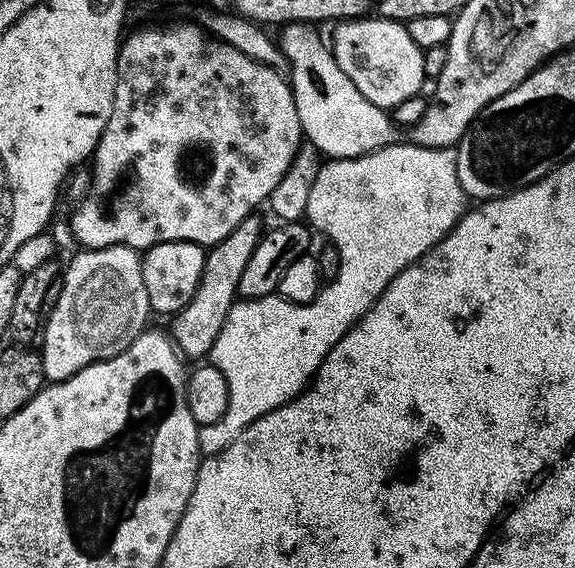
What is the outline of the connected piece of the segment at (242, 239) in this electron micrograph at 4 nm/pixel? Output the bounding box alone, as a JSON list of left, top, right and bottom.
[171,214,263,362]

